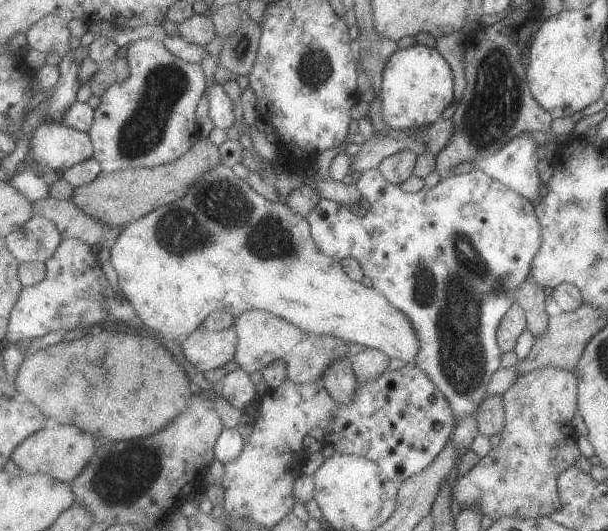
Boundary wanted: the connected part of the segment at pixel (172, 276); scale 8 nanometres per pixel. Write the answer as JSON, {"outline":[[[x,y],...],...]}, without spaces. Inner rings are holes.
{"outline":[[[225,163],[219,164],[213,170],[209,170],[195,185],[190,187],[183,199],[161,206],[157,211],[151,212],[143,219],[125,227],[124,232],[111,249],[111,261],[119,273],[119,285],[123,295],[132,301],[146,325],[151,331],[156,331],[159,335],[165,335],[168,339],[175,341],[186,339],[192,333],[195,333],[195,330],[203,327],[206,319],[217,310],[230,311],[236,319],[251,310],[267,310],[288,319],[296,326],[302,327],[306,332],[319,335],[334,335],[346,339],[349,343],[359,343],[367,348],[378,349],[386,353],[390,358],[401,359],[408,364],[413,364],[421,349],[421,341],[409,317],[399,311],[386,296],[378,292],[374,287],[367,287],[365,283],[353,279],[347,273],[342,260],[335,259],[324,252],[315,241],[313,226],[309,218],[296,212],[288,203],[267,199],[267,196],[261,195],[248,179],[239,178],[239,175],[233,171],[231,166]]]}

